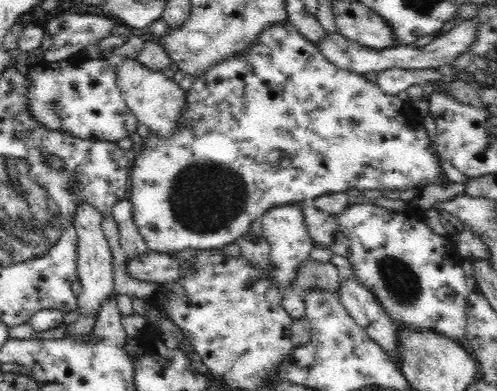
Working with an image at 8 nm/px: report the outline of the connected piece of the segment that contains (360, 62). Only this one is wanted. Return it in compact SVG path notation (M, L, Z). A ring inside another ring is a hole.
M467 20L456 24L453 29L444 34L437 34L437 37L431 43L422 48L413 44L372 50L370 47L356 44L338 33L327 32L314 45L318 48L320 55L324 56L328 62L336 65L336 68L364 76L366 73L377 74L379 71L386 71L386 69L435 69L445 64L451 65L462 53L468 52L468 47L474 41L475 34L476 24Z

